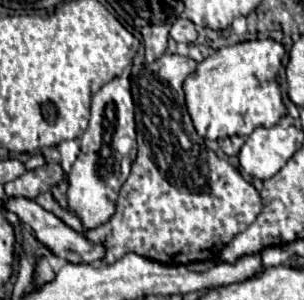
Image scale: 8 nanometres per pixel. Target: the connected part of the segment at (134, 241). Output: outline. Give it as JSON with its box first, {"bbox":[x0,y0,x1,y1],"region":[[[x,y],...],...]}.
{"bbox":[35,55,263,265],"region":[[[163,55],[153,63],[145,63],[133,67],[131,73],[131,95],[135,101],[135,123],[137,123],[137,145],[139,153],[131,165],[131,175],[123,183],[117,209],[109,221],[95,229],[83,229],[79,217],[71,213],[71,209],[63,209],[53,195],[41,193],[35,201],[55,213],[63,223],[67,223],[77,233],[85,235],[91,243],[103,243],[107,247],[105,263],[115,263],[127,253],[137,253],[141,257],[159,261],[159,263],[175,263],[175,265],[189,265],[193,261],[219,261],[223,247],[241,231],[245,231],[255,217],[261,213],[263,203],[257,189],[243,179],[243,175],[225,159],[219,159],[215,151],[211,151],[205,141],[197,135],[187,107],[183,99],[183,81],[189,73],[193,73],[197,63],[189,57],[181,55]]]}

